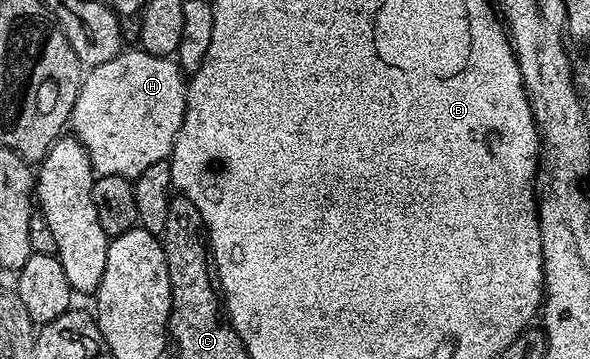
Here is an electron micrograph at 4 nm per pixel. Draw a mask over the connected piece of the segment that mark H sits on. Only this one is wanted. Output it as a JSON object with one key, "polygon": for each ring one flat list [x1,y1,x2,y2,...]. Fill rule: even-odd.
{"polygon":[[121,50,114,58,110,58,110,62,102,62,102,66,87,69,80,83,80,93,74,102,70,128,86,150,96,176,135,178,142,174,142,170,154,166,154,162,168,160,184,121,188,85,179,64,167,56,135,51]]}

